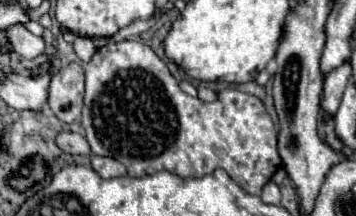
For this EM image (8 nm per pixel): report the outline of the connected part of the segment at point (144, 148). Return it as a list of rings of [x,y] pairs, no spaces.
[[[108,41],[94,57],[84,63],[86,95],[82,109],[82,127],[94,155],[112,157],[126,165],[130,177],[144,177],[158,171],[170,171],[178,177],[202,177],[224,169],[246,193],[260,195],[262,187],[280,169],[278,133],[262,101],[238,89],[220,91],[220,99],[204,103],[186,95],[170,75],[164,61],[148,45],[136,41]]]

